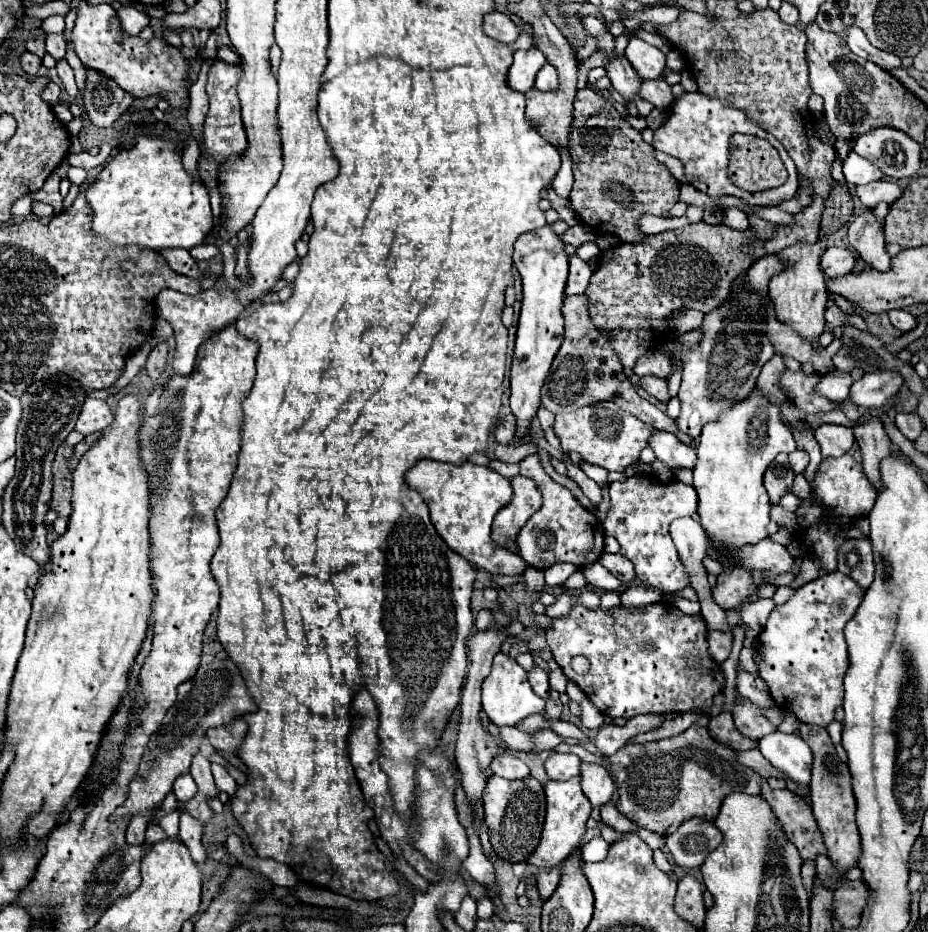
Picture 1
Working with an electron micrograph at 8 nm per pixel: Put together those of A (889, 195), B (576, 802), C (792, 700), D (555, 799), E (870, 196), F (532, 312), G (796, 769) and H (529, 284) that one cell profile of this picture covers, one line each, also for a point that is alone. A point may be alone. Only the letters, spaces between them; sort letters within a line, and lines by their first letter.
A E
B D
C
F H
G

